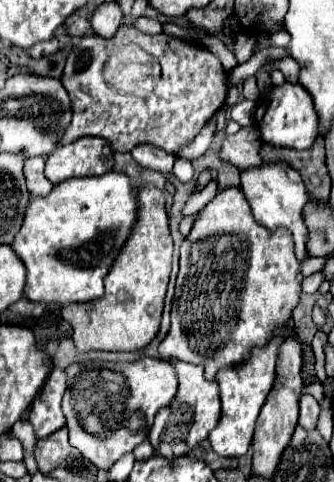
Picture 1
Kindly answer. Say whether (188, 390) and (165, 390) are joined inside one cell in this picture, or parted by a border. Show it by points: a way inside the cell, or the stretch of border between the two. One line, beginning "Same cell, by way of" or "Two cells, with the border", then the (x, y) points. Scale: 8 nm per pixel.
Two cells, with the border (148, 439), (150, 427), (154, 424), (157, 412), (168, 406), (169, 402), (173, 401), (175, 394), (177, 394), (178, 380), (172, 363)

